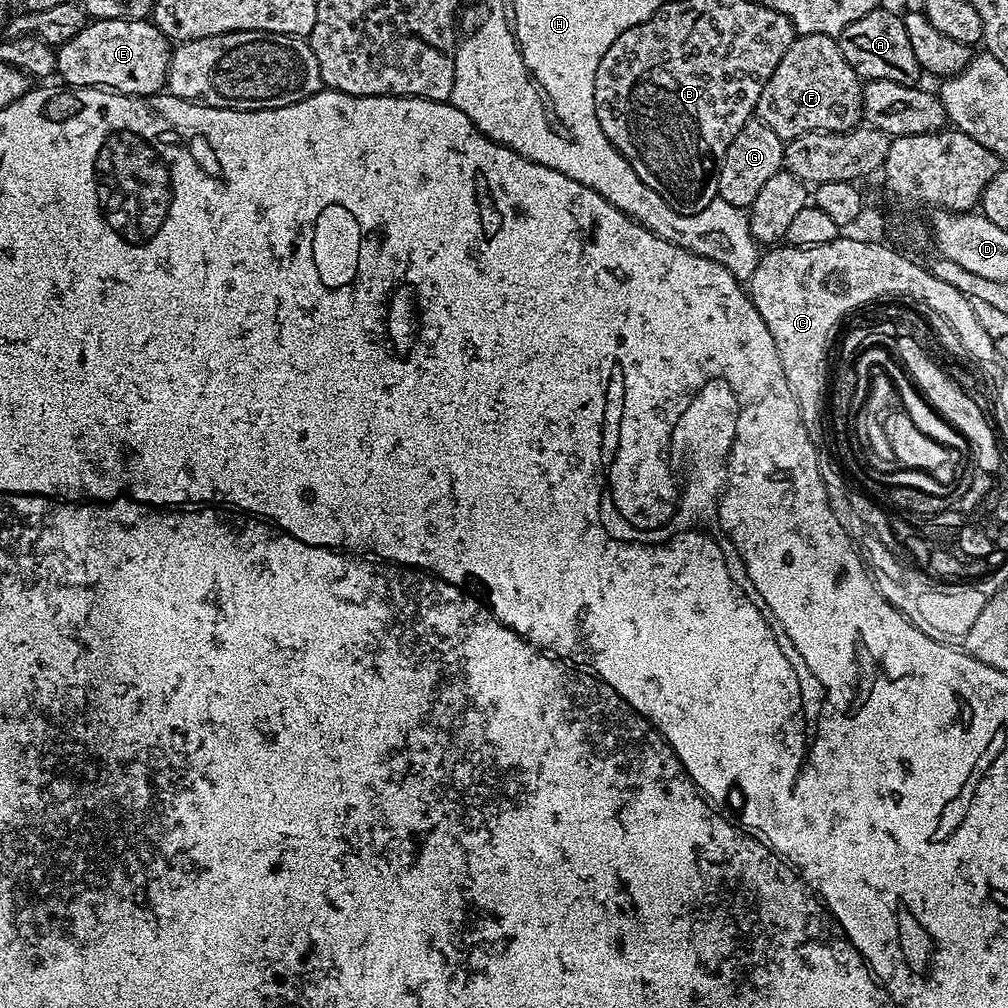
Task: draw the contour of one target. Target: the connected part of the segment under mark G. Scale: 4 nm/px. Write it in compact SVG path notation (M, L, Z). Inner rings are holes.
M760 119L746 121L742 130L738 130L734 142L730 142L724 161L720 163L719 199L730 202L730 206L738 206L745 210L751 208L762 186L766 186L766 182L770 182L770 178L774 178L774 174L778 174L784 168L784 146L785 141Z

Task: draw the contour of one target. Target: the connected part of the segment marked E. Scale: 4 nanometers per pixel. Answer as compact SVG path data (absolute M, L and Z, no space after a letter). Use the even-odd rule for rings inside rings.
M92 20L70 42L55 49L56 72L72 88L102 88L124 96L155 96L165 91L173 45L147 20Z

